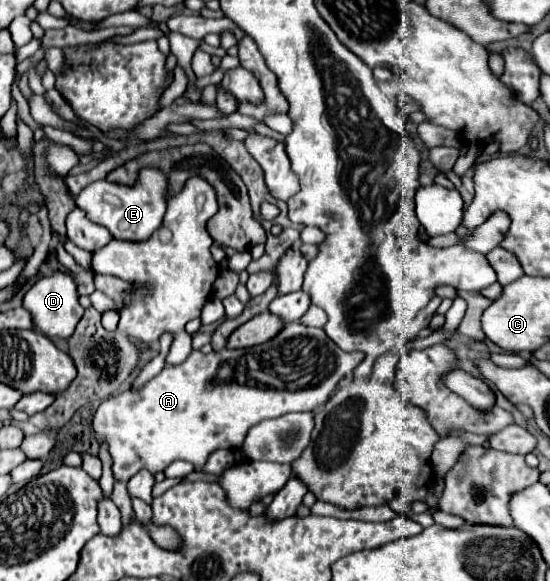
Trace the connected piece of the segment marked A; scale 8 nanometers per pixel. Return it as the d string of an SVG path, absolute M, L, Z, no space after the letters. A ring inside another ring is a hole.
M291 322L279 332L279 336L253 348L225 348L211 354L193 350L185 362L177 366L167 364L157 376L143 384L143 388L129 388L117 396L103 400L95 410L91 428L99 446L107 444L111 470L115 480L119 482L127 482L141 468L157 474L165 470L173 460L189 460L195 464L195 470L201 470L211 452L219 448L239 448L249 428L257 422L279 418L289 412L309 412L321 408L337 388L337 382L351 370L355 370L363 362L363 358L365 354L361 352L343 352L321 328L309 328Z

